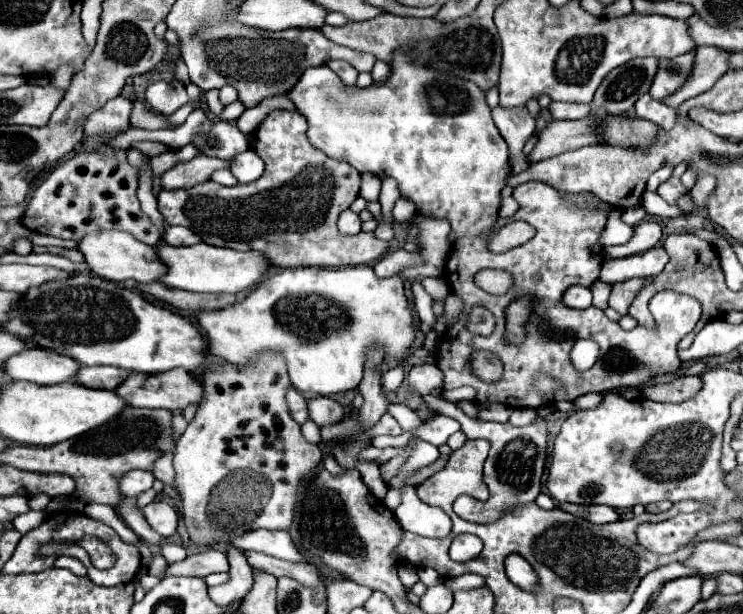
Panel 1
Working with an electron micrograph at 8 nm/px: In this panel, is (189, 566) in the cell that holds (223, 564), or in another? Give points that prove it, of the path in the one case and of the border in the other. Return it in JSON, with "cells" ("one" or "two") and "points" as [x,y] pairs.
{"cells":"one","points":[[205,562]]}

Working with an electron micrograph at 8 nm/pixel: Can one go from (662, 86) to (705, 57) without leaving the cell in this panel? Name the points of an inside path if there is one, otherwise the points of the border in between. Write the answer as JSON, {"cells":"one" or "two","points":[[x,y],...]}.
{"cells":"two","points":[[662,101],[665,97],[675,93],[687,80],[694,65],[695,52]]}

